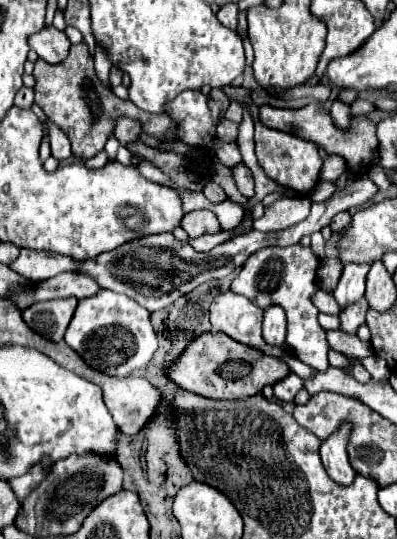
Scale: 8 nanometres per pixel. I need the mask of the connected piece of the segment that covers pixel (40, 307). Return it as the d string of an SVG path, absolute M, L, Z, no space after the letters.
M79 299L41 301L35 303L33 307L27 307L23 311L23 319L37 335L49 341L61 341L71 321L71 315L75 313L77 303Z

